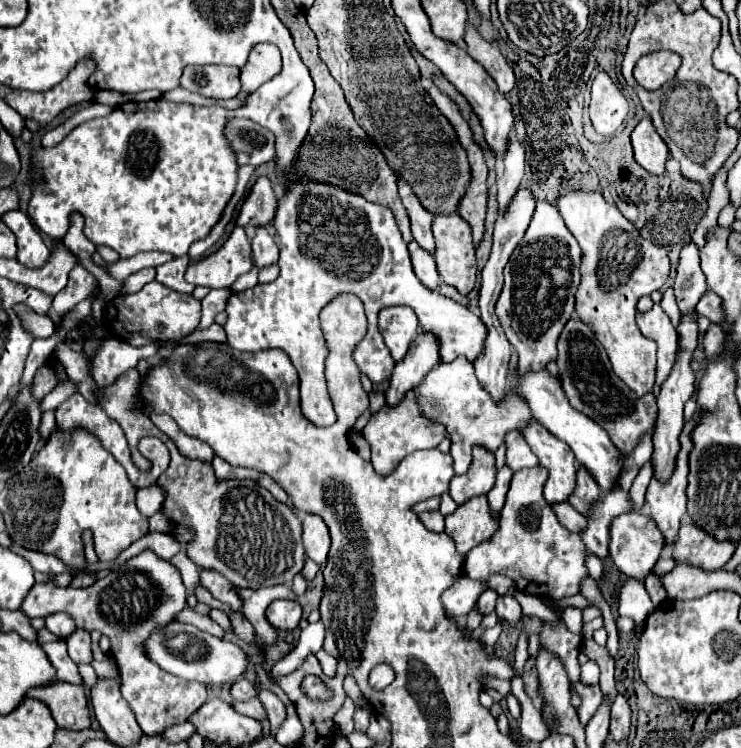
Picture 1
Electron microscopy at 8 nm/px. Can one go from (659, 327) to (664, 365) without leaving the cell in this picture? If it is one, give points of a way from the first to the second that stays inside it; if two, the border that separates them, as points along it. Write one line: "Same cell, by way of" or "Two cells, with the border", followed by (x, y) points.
Same cell, by way of (664, 346)

